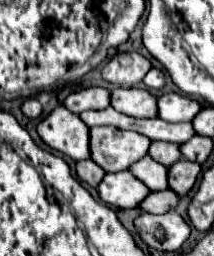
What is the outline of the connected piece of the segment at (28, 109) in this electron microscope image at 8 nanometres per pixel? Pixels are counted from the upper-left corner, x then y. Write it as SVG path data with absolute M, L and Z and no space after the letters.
M29 98L29 100L25 100L25 102L23 102L21 110L23 110L23 114L25 114L25 116L29 116L29 118L37 118L37 116L41 116L43 106L41 106L41 102L39 102L37 98Z

